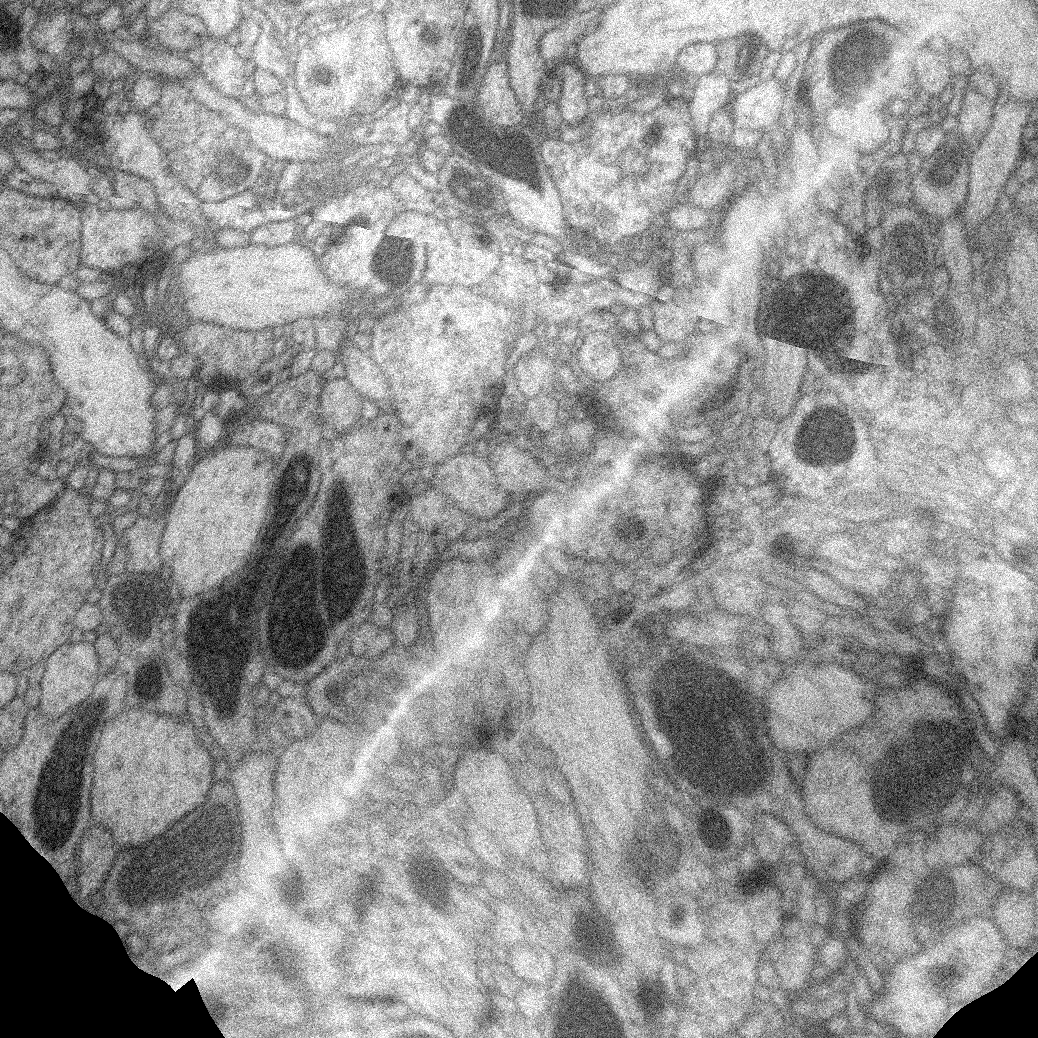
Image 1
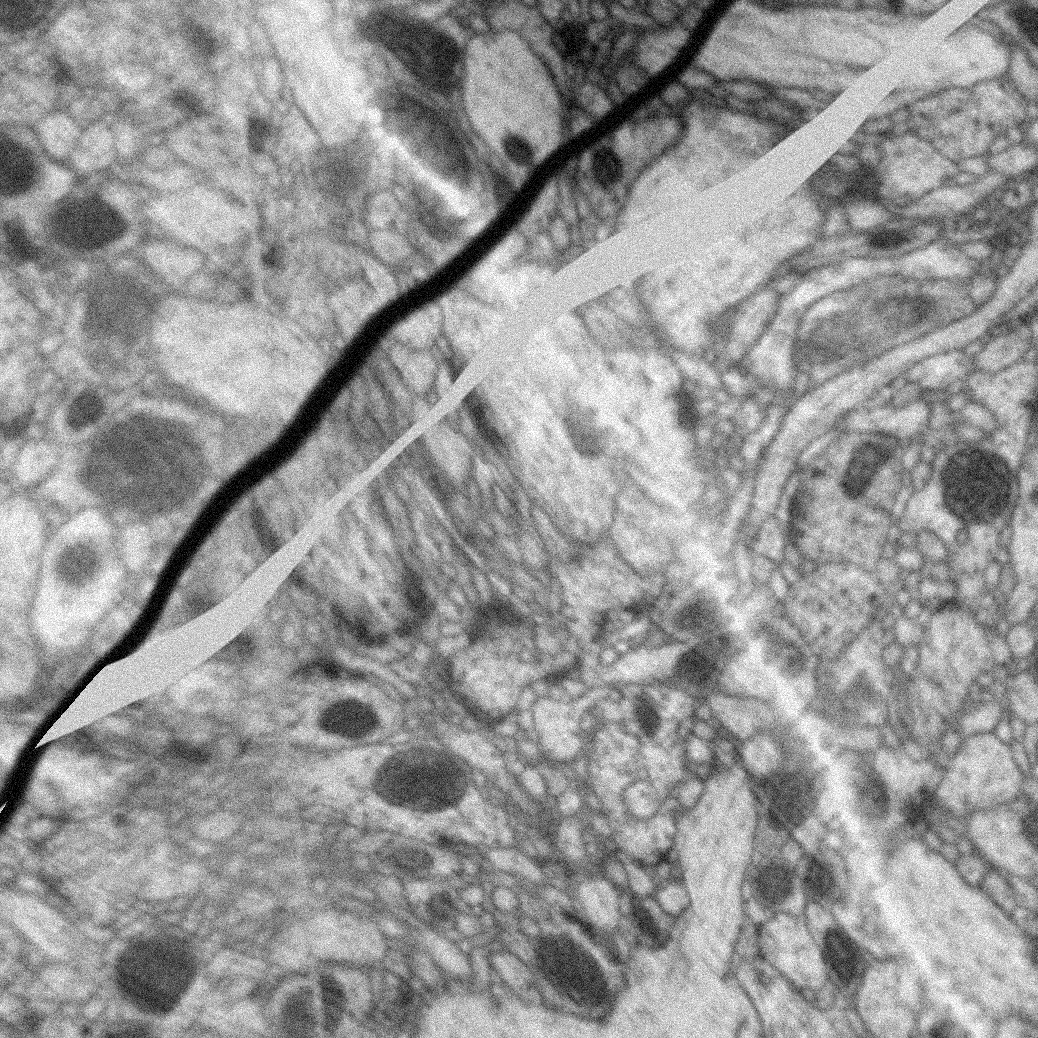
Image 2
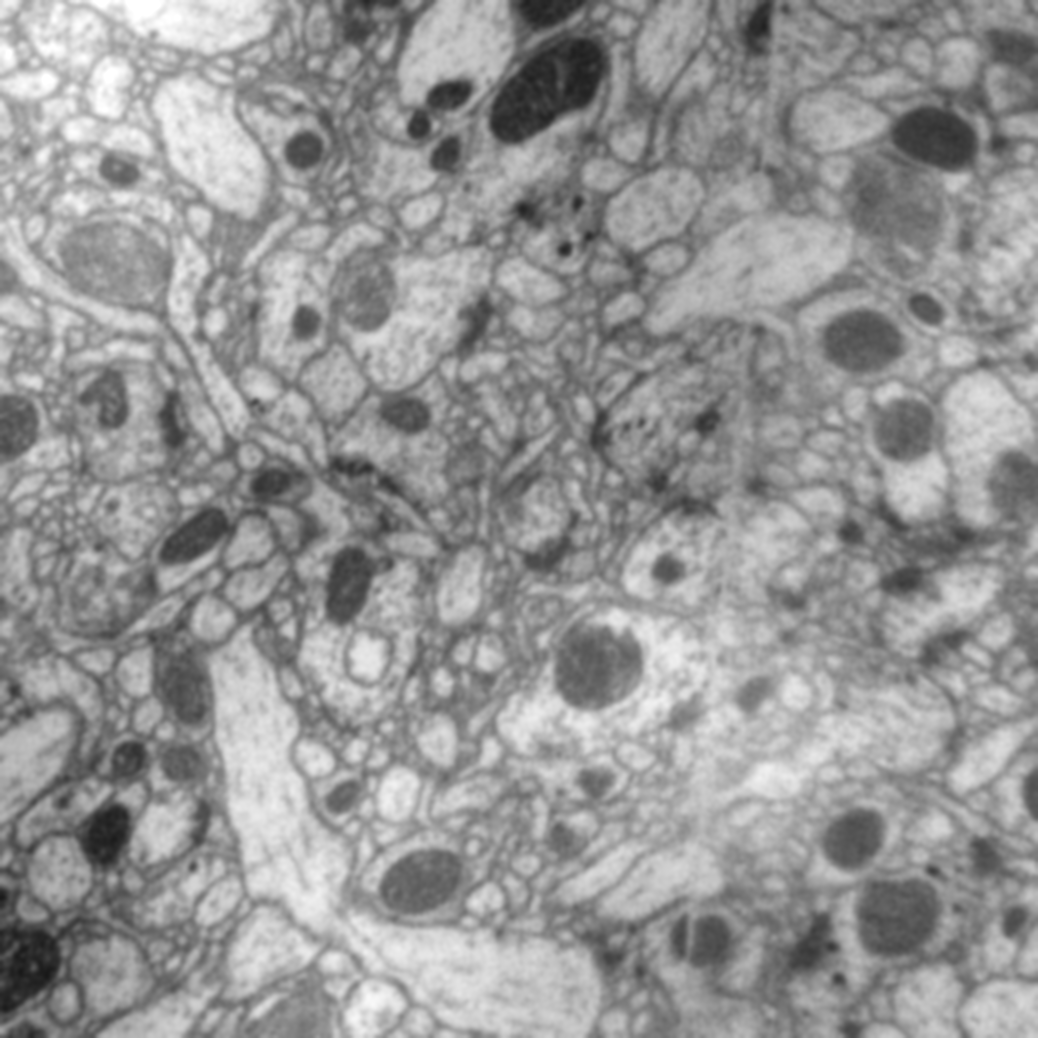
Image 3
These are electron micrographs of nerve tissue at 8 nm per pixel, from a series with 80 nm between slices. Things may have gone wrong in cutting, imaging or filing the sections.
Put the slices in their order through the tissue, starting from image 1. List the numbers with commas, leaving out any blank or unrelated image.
1, 2, 3

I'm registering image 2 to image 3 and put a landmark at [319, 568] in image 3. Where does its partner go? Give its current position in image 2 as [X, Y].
[668, 696]

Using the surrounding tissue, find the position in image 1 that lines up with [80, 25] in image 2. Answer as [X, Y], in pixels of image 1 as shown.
[438, 1013]

